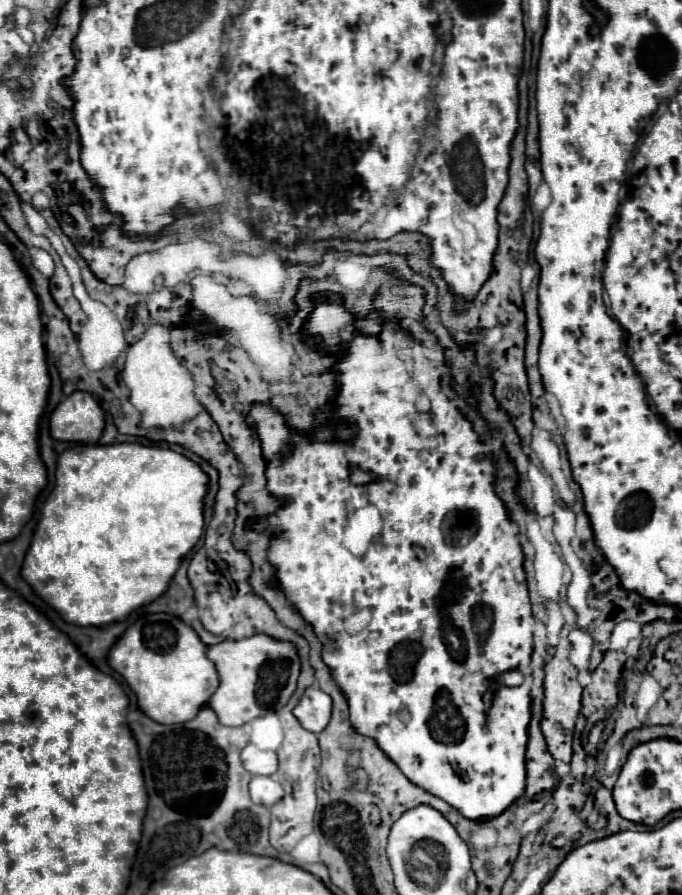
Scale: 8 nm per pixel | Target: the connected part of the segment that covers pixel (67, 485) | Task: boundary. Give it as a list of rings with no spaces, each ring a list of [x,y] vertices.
[[[118,443],[118,445],[76,445],[66,449],[58,457],[58,469],[56,469],[56,487],[50,493],[48,501],[42,507],[42,519],[36,527],[32,545],[26,553],[24,565],[22,565],[22,577],[34,587],[34,591],[48,603],[52,605],[62,619],[74,625],[90,627],[90,625],[110,625],[116,621],[126,619],[134,609],[144,607],[152,601],[156,601],[162,593],[166,593],[174,573],[180,567],[180,561],[184,555],[188,555],[194,545],[200,541],[204,533],[204,497],[208,493],[208,475],[204,469],[184,457],[182,453],[176,453],[172,449],[162,449],[162,447],[146,447],[140,443]]]

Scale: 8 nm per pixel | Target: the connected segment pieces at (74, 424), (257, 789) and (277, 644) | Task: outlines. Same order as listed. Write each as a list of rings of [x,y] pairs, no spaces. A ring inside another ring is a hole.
[[[84,391],[68,395],[50,417],[50,433],[58,441],[96,443],[104,429],[104,411],[98,401]]]
[[[256,775],[250,781],[250,797],[258,805],[272,807],[274,803],[278,803],[284,797],[284,789],[282,789],[282,785],[274,777]]]
[[[256,633],[238,641],[222,641],[208,647],[208,657],[214,661],[220,677],[220,687],[210,697],[208,705],[216,711],[222,725],[238,727],[270,711],[282,709],[298,687],[300,657],[298,647],[290,641],[278,641],[270,635]]]

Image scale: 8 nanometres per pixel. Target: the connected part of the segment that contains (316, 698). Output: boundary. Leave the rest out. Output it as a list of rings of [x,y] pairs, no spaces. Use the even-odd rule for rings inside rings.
[[[312,685],[306,689],[304,697],[296,705],[294,715],[298,717],[298,721],[302,721],[304,729],[308,729],[312,733],[320,733],[330,723],[332,697],[328,693],[324,693],[320,687]]]

